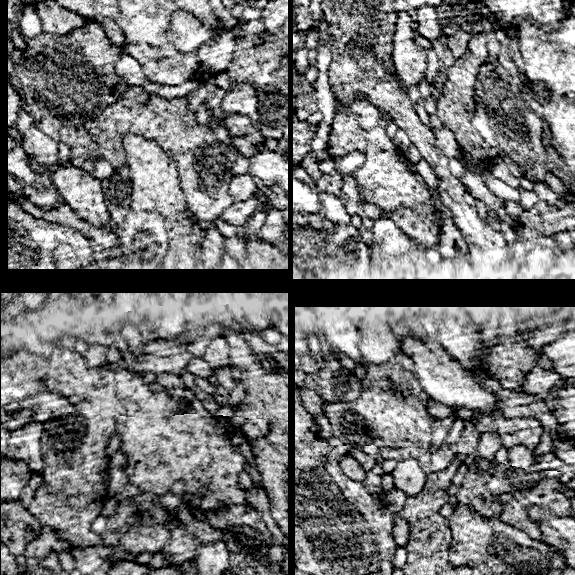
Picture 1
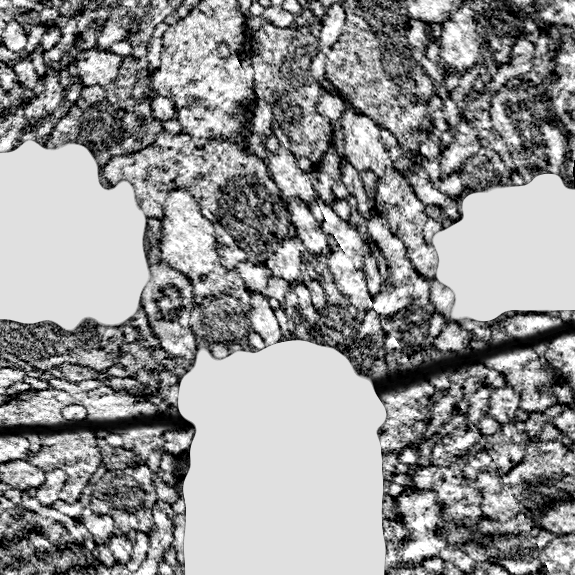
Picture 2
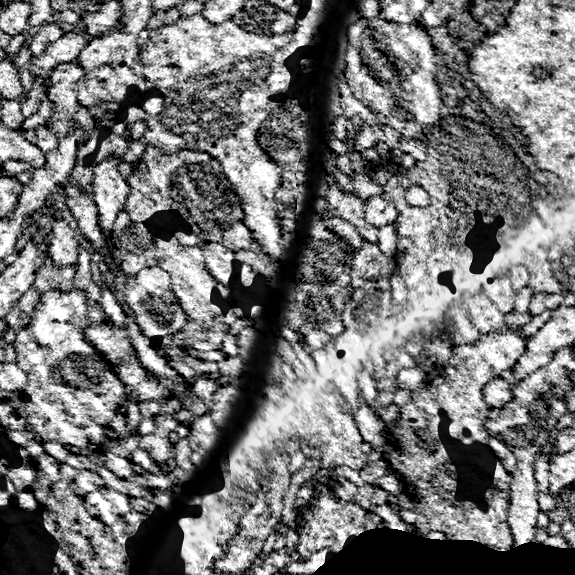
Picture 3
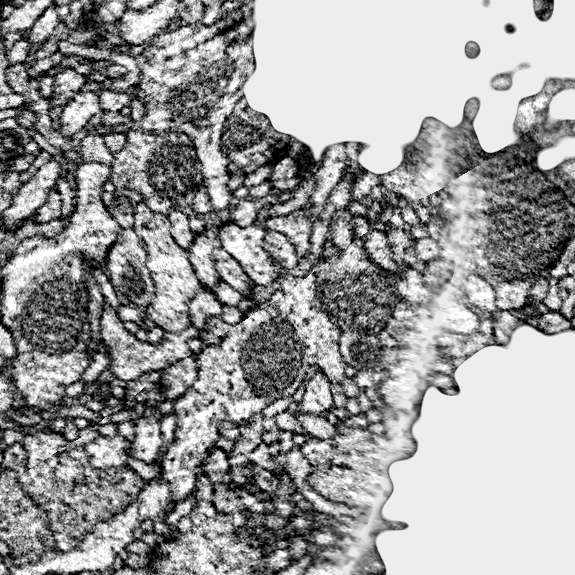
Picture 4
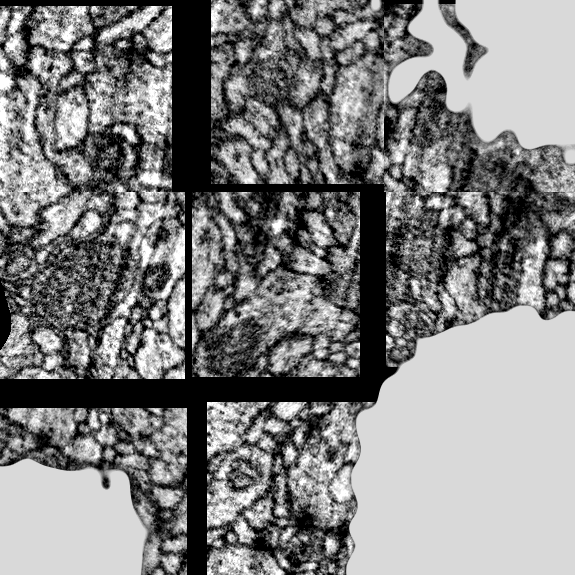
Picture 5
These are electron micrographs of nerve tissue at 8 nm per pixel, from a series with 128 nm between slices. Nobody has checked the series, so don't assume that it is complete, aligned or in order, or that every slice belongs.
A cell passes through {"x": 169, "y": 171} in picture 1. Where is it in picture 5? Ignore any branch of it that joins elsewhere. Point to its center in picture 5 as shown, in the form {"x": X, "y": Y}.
{"x": 201, "y": 260}

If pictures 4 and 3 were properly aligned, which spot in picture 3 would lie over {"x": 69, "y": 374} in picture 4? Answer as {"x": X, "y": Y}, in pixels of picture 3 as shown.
{"x": 99, "y": 407}

